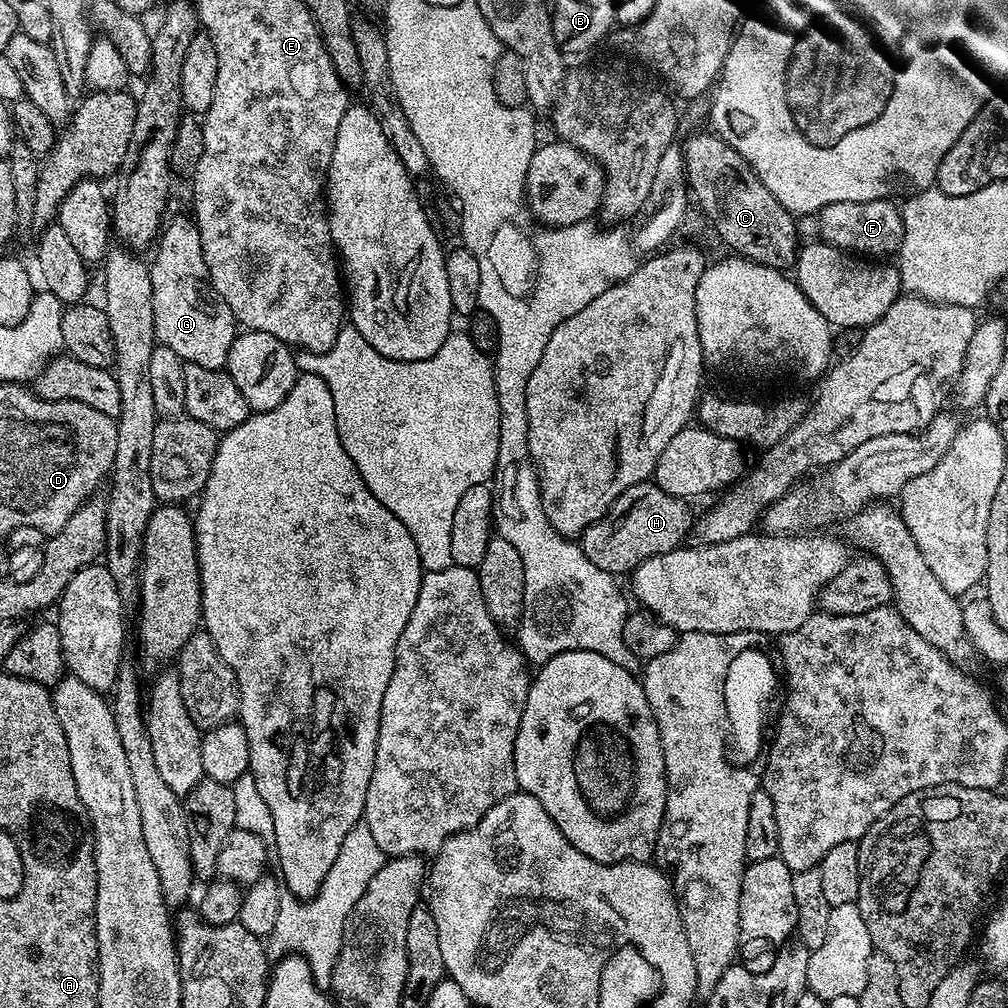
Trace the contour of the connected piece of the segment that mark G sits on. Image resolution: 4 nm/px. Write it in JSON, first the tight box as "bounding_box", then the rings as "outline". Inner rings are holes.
{"bounding_box":[150,216,238,369],"outline":[[[176,216],[171,220],[172,217],[163,225],[158,237],[158,247],[155,249],[155,252],[157,251],[156,261],[153,259],[150,264],[156,339],[163,347],[174,350],[174,354],[178,354],[181,360],[187,363],[223,369],[228,363],[230,346],[236,341],[238,335],[236,315],[232,313],[230,306],[226,306],[224,300],[209,295],[208,271],[206,270],[195,219],[188,217],[187,220],[184,216]]]}

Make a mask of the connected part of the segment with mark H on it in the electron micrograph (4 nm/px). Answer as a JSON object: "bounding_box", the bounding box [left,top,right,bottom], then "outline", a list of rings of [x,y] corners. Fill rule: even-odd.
{"bounding_box":[578,482,694,574],"outline":[[[655,482],[635,484],[612,503],[608,513],[585,530],[584,535],[579,537],[578,543],[584,549],[586,558],[590,558],[590,562],[594,562],[594,566],[598,566],[598,570],[606,570],[613,574],[621,574],[620,572],[630,574],[642,562],[646,562],[658,554],[673,552],[675,548],[679,548],[685,543],[694,523],[694,512],[688,509],[688,504],[687,499],[674,494],[666,494],[666,490],[662,490]]]}

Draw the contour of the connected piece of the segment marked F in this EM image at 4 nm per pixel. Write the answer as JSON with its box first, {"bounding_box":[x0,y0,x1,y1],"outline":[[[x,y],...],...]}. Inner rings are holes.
{"bounding_box":[818,200,904,258],"outline":[[[892,200],[874,202],[830,202],[818,214],[819,239],[860,258],[892,258],[902,246],[904,227],[899,207]]]}

